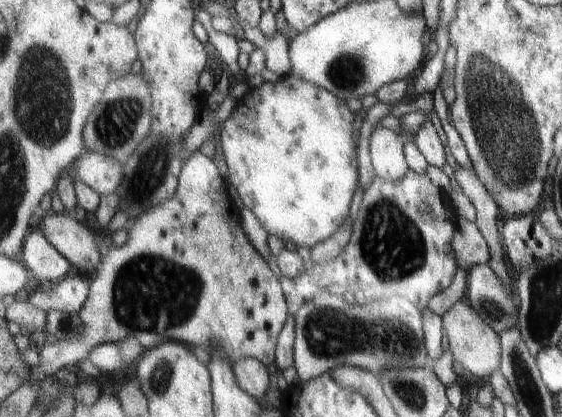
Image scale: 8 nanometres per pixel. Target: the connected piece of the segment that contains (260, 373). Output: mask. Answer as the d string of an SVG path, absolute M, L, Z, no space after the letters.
M245 358L233 364L239 385L243 387L244 392L250 394L254 399L266 398L266 393L272 385L270 373L266 368L262 361L252 358Z

